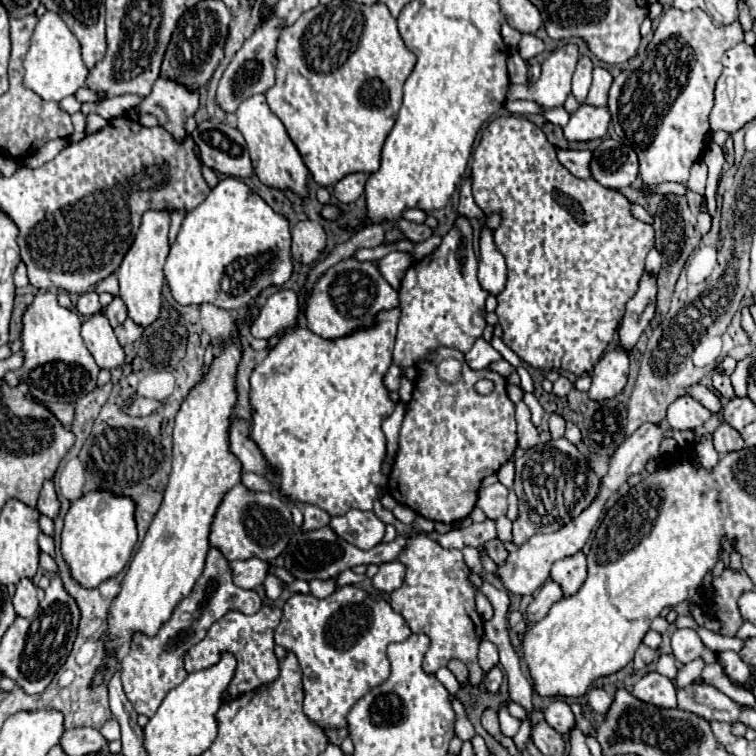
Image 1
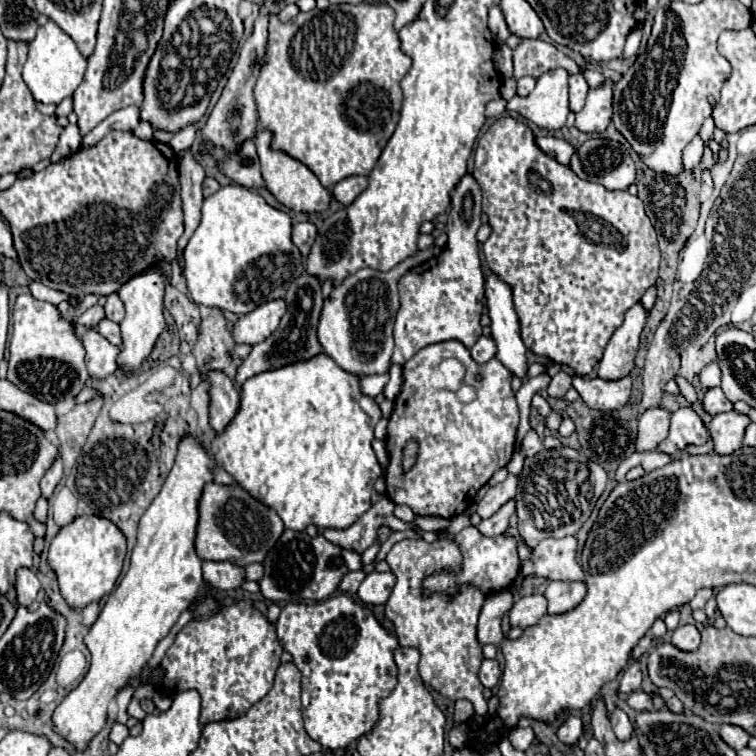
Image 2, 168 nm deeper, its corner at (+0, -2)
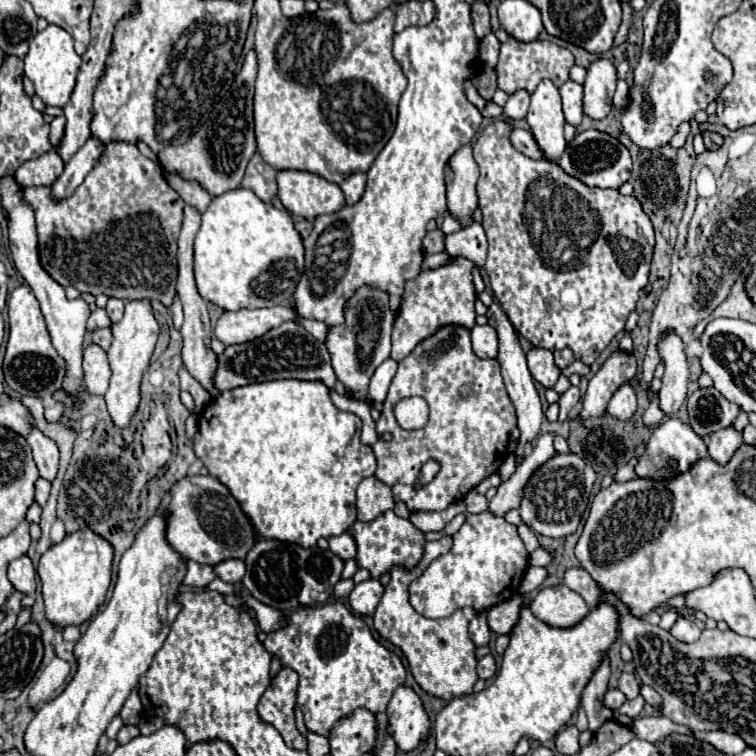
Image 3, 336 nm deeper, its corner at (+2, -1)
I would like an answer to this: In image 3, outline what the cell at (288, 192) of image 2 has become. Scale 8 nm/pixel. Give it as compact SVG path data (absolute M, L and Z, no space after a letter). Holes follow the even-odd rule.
M277 170L277 198L283 202L283 206L291 214L303 216L309 220L321 214L333 214L345 204L343 192L337 184L331 184L325 178L305 172L305 170Z

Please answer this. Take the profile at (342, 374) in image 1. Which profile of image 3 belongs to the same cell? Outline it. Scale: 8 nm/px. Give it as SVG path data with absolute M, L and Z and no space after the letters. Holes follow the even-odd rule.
M269 380L269 382L261 382L261 384L247 384L245 388L227 390L219 398L215 398L207 408L203 408L203 412L199 416L197 434L195 434L195 454L207 466L209 474L215 476L217 480L221 480L231 490L231 494L239 500L243 512L251 518L251 524L255 526L259 540L275 538L275 540L283 540L283 542L301 544L303 548L311 548L317 544L319 538L331 538L331 536L343 534L357 520L357 510L355 510L357 486L367 476L373 476L375 468L377 468L371 446L363 446L359 440L359 434L361 434L359 416L355 416L351 412L341 412L333 404L333 400L329 396L329 388L325 388L325 384L321 384L321 380Z

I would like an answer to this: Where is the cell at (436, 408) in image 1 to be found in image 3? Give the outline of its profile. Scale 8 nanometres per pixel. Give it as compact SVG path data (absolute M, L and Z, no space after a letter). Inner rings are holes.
M443 326L439 332L435 332L431 338L423 340L415 346L415 350L399 362L399 370L391 382L389 394L383 402L381 418L377 420L377 434L381 436L373 444L373 452L377 458L377 472L375 478L389 484L393 490L395 502L405 502L411 512L441 512L449 508L451 504L463 500L469 490L473 490L481 480L495 474L499 466L505 462L507 446L509 446L509 434L517 422L517 414L513 408L513 402L509 400L509 394L505 392L505 384L499 372L497 360L481 360L471 350L471 338L469 330L461 326ZM463 384L471 384L473 396L461 398L459 388ZM409 396L421 396L429 404L429 422L421 430L403 430L393 414L393 408L399 400ZM429 458L439 460L441 472L429 482L425 488L415 490L415 480L419 474L421 464L425 464Z

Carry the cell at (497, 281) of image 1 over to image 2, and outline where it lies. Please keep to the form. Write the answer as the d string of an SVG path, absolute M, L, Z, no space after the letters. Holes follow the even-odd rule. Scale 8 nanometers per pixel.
M489 275L485 281L485 297L491 317L491 337L497 343L497 359L519 379L527 377L527 349L521 341L519 319L513 307L507 283Z

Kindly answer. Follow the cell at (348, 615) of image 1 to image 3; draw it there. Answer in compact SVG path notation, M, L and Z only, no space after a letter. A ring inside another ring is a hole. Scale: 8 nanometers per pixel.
M339 600L325 606L301 606L293 610L291 614L287 614L287 624L283 628L267 634L265 648L273 656L281 658L281 664L293 668L299 674L297 704L303 712L305 728L321 736L329 736L337 720L351 716L359 708L365 708L373 714L385 712L395 688L405 682L405 668L401 664L401 658L383 644L379 644L373 638L369 626L357 614L347 610L345 604Z

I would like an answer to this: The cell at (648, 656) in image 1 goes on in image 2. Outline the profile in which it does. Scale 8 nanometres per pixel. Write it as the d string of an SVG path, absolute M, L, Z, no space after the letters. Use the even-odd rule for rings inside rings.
M633 661L623 671L623 677L621 677L621 683L619 683L619 691L621 693L633 693L633 691L639 691L639 689L641 689L641 669L639 669L639 663Z

